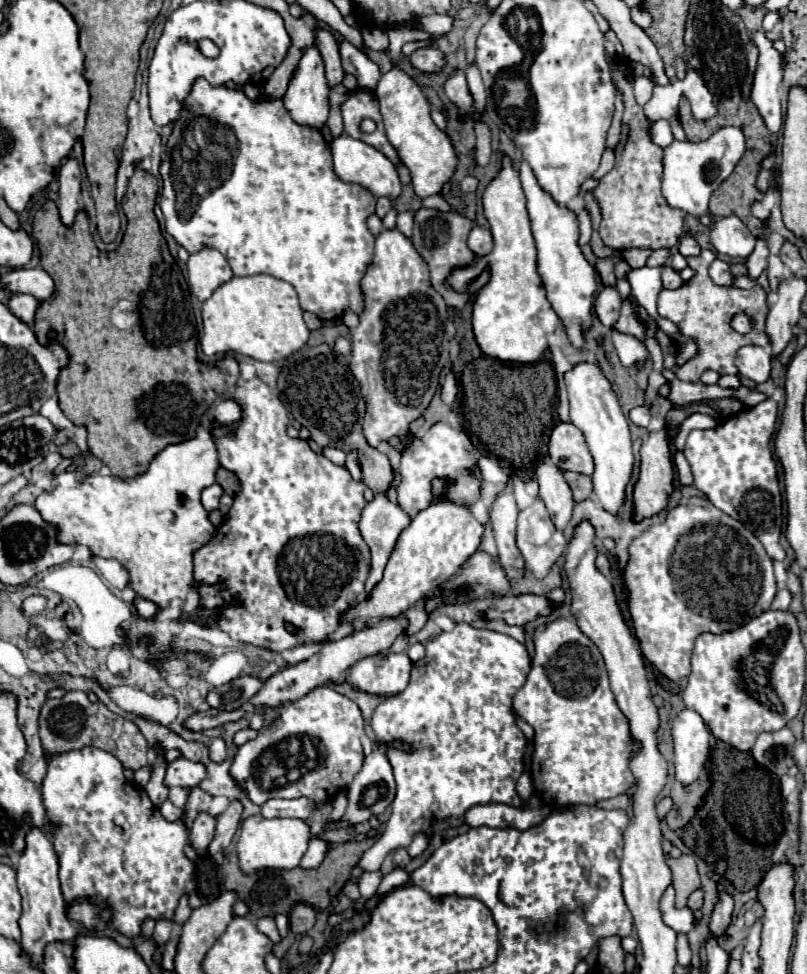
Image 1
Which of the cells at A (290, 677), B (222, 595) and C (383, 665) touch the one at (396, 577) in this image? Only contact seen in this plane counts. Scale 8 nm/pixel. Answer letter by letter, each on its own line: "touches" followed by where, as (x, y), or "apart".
A: touches (391, 617)
B: touches (348, 607)
C: apart

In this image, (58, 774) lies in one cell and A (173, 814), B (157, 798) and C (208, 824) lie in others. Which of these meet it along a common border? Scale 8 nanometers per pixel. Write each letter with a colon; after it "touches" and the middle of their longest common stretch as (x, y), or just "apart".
A: touches (166, 819)
B: touches (150, 799)
C: touches (188, 834)

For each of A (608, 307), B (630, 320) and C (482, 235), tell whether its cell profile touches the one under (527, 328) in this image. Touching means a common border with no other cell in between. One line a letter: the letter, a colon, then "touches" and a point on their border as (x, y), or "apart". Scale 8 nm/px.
A: apart
B: apart
C: touches (492, 245)

